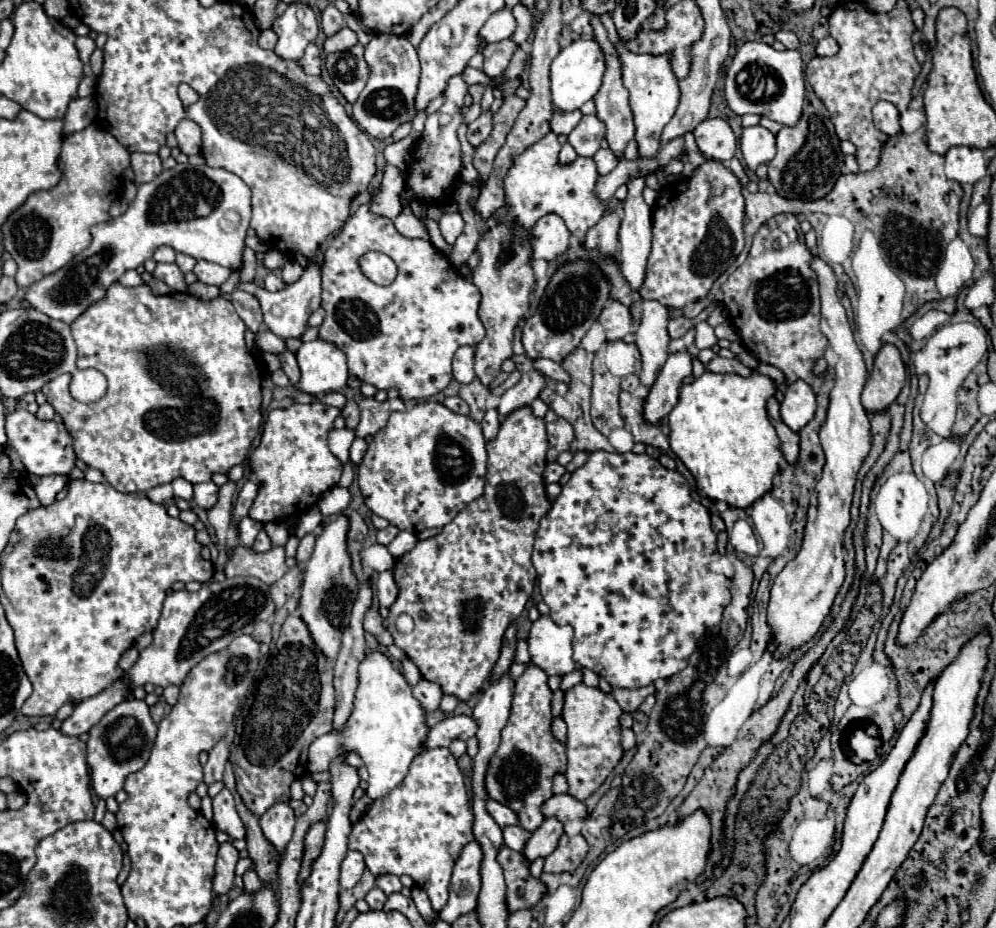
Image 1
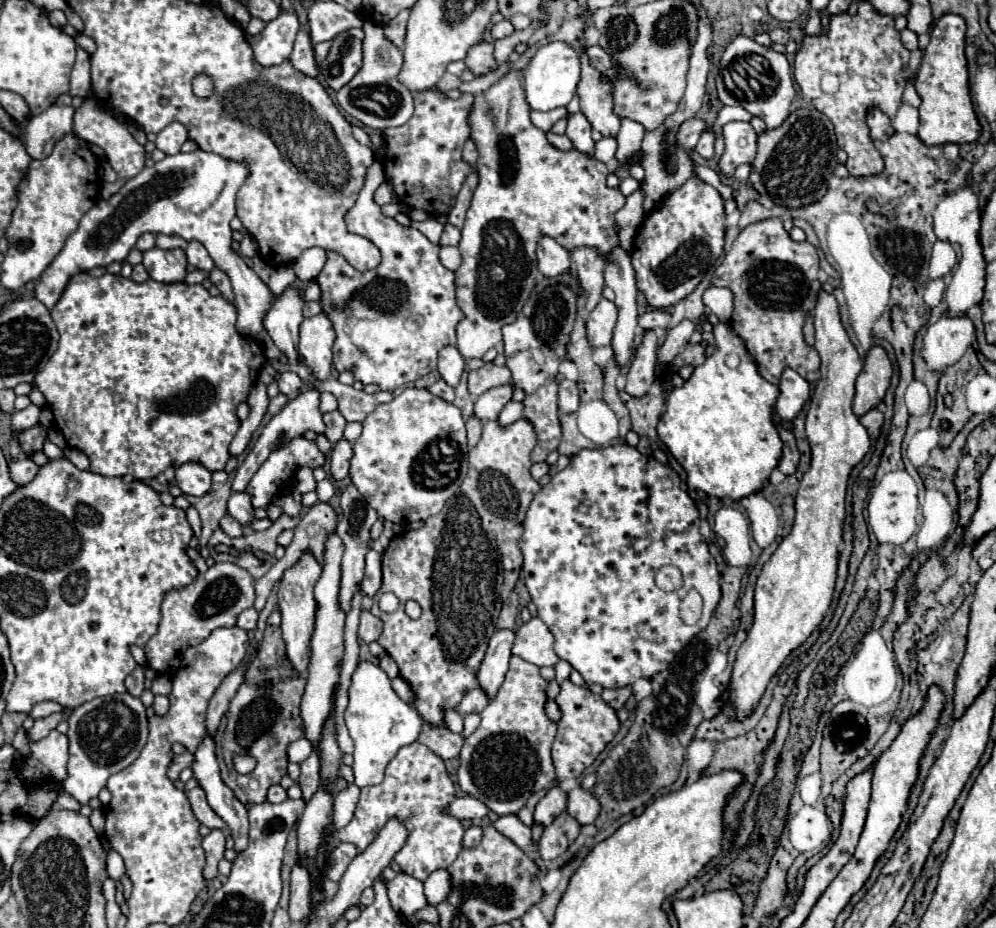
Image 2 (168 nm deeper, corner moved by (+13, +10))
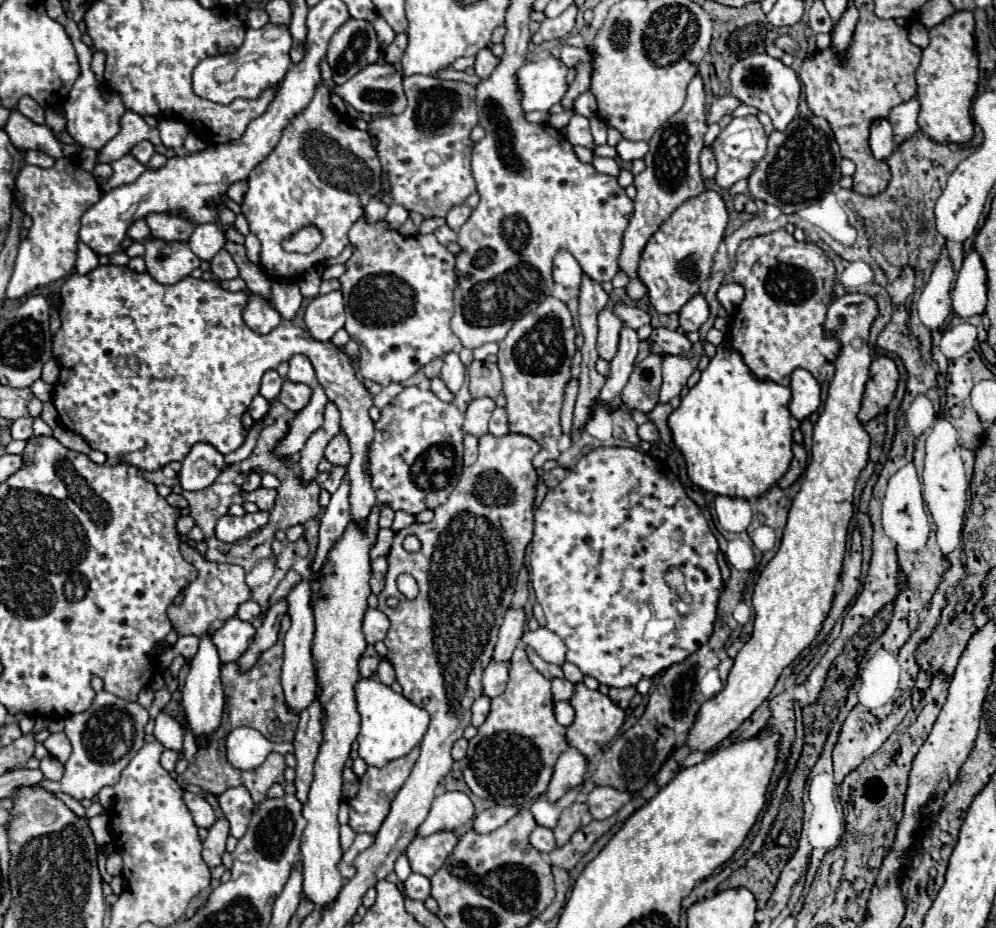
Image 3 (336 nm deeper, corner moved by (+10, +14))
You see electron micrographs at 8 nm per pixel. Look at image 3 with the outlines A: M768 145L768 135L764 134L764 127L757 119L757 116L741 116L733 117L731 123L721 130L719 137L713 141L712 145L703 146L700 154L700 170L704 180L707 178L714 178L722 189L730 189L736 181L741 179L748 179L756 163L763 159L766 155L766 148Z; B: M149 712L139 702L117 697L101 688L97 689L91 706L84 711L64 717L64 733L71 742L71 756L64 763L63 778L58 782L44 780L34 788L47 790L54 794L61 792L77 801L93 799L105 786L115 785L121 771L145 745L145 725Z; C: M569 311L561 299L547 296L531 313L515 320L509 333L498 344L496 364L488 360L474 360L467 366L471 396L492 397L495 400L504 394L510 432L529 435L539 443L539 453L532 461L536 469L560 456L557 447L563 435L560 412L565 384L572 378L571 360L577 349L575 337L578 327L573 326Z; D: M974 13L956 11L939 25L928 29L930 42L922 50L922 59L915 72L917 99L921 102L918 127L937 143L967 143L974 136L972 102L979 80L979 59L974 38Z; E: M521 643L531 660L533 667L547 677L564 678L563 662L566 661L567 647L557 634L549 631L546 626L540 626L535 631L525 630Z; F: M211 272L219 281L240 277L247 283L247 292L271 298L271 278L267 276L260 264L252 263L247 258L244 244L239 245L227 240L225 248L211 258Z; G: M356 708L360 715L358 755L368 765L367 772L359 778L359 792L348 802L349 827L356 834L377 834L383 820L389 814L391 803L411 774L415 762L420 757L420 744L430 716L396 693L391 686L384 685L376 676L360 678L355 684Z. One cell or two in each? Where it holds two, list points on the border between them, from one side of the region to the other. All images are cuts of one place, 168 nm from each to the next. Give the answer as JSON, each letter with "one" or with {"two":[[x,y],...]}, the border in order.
{"A":{"two":[[712,145],[716,161],[714,177]]},"B":"one","C":{"two":[[496,364],[501,375],[503,393]]},"D":"one","E":{"two":[[524,646],[527,645],[544,660],[561,666]]},"F":{"two":[[225,248],[237,267],[238,275]]},"G":{"two":[[419,746],[416,745],[409,752],[394,758],[382,767],[368,766]]}}

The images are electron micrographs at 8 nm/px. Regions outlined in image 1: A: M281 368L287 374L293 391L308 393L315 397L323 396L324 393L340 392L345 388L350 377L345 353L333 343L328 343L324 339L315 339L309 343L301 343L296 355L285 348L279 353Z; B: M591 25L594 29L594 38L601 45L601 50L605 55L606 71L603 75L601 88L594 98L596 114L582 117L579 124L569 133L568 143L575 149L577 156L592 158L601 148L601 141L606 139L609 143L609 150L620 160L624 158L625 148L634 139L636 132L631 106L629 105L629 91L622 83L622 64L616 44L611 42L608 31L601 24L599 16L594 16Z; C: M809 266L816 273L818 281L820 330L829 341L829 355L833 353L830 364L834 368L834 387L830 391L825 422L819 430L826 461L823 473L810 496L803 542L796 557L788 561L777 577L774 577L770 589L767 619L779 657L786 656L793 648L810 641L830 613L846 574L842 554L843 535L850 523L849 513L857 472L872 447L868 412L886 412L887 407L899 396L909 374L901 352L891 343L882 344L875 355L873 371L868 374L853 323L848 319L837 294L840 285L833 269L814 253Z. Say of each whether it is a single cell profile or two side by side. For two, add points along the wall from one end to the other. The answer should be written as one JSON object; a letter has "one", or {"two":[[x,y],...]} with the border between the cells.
{"A":{"two":[[296,355],[299,378],[292,387]]},"B":{"two":[[596,113],[596,116],[605,125],[606,138]]},"C":{"two":[[868,374],[860,393],[860,403],[867,412]]}}

